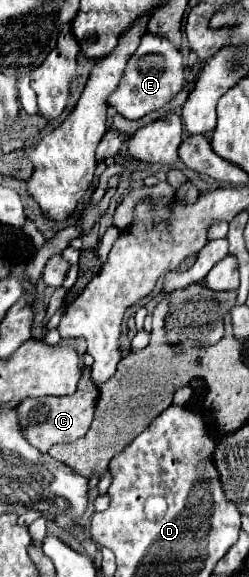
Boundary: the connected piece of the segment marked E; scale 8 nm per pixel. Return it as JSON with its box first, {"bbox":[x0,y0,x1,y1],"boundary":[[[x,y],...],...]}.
{"bbox":[107,32,183,120],"boundary":[[[149,32],[141,36],[139,48],[127,60],[123,76],[115,92],[107,98],[107,104],[113,106],[127,120],[139,120],[145,114],[167,106],[173,96],[183,88],[183,56],[181,52],[165,38],[157,38]]]}

